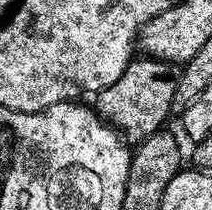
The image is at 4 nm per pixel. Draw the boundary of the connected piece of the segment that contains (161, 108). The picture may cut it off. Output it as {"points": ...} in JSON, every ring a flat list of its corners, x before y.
{"points":[[149,57,131,58,130,64,120,73,117,81,112,81,108,89,97,92,96,110,115,131,119,132,123,140,137,145,145,141,150,135,163,130,166,118,172,115,170,106,172,97,176,93,179,68,165,59]]}

